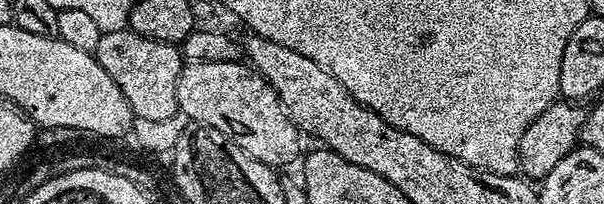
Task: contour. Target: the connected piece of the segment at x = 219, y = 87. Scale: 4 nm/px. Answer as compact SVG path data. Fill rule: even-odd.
M239 61L184 64L177 83L177 99L179 113L187 116L188 122L221 131L261 163L272 167L287 165L299 149L300 130L291 122L275 88Z

